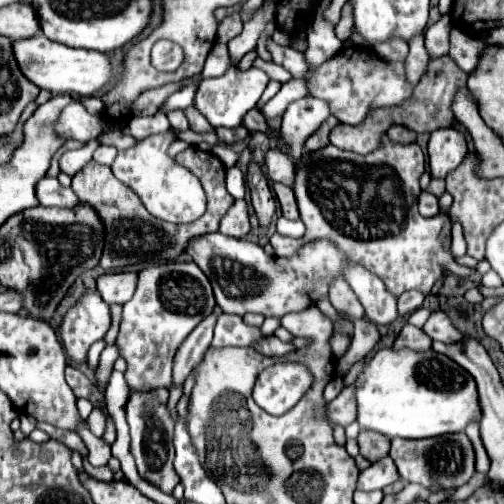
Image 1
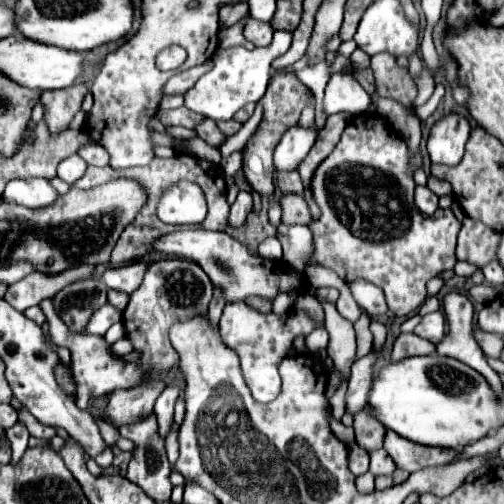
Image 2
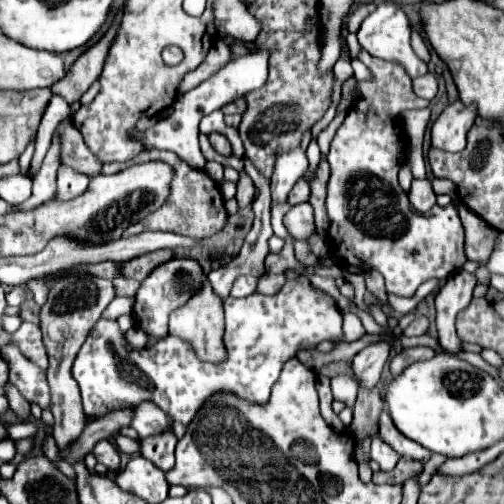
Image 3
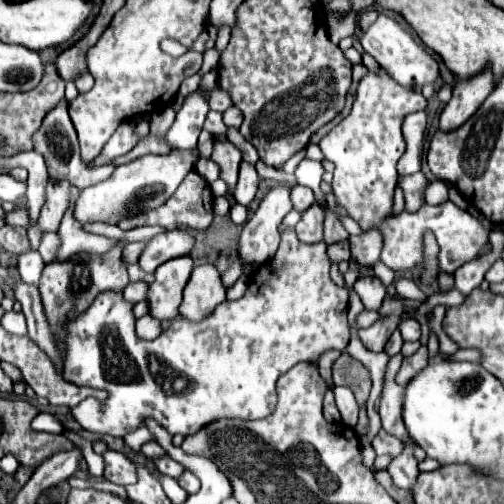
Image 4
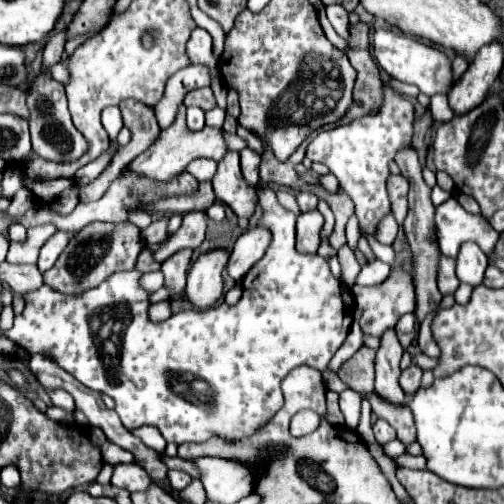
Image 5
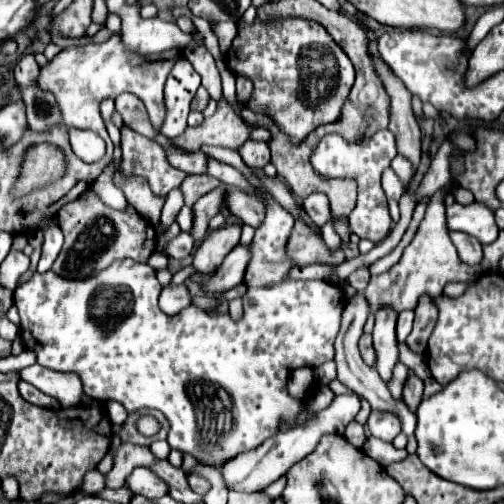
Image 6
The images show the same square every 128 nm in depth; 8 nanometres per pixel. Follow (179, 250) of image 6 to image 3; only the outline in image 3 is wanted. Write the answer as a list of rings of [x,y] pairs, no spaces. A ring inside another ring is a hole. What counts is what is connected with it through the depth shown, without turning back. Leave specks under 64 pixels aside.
[[[172,258],[160,266],[156,266],[148,278],[142,282],[136,302],[132,308],[132,320],[134,326],[144,330],[152,340],[160,340],[168,336],[168,316],[172,310],[184,306],[204,284],[206,276],[200,268],[200,264],[194,258]]]

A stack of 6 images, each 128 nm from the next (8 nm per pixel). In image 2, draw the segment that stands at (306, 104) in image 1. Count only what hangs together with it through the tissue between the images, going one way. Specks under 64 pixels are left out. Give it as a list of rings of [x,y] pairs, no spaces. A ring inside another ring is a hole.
[[[334,74],[324,92],[324,114],[348,112],[352,116],[364,112],[370,104],[368,92],[352,74]],[[300,122],[294,124],[278,142],[274,150],[274,168],[276,170],[296,170],[304,156],[310,152],[312,144],[316,142],[318,126],[302,126]]]

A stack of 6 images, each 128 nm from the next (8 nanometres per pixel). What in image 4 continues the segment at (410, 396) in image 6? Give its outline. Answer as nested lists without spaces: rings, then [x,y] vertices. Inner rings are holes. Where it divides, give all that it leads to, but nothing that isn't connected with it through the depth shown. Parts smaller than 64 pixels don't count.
[[[420,346],[420,348],[416,350],[416,354],[412,354],[410,358],[404,358],[402,368],[400,368],[398,374],[396,374],[396,384],[398,384],[398,386],[408,384],[408,380],[410,380],[412,376],[416,376],[416,372],[420,372],[420,370],[426,368],[426,366],[428,366],[428,348],[426,348],[426,346]]]

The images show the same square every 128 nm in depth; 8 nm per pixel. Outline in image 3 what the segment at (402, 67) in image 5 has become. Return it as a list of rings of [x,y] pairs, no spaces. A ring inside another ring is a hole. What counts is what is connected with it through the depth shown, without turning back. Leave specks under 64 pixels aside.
[[[382,2],[378,4],[378,8],[362,22],[360,30],[358,30],[358,42],[362,48],[366,48],[372,56],[382,58],[382,60],[400,60],[406,68],[406,72],[410,74],[410,78],[422,76],[428,72],[426,62],[422,62],[416,52],[410,46],[410,24],[406,16],[396,16],[398,6],[394,2]]]

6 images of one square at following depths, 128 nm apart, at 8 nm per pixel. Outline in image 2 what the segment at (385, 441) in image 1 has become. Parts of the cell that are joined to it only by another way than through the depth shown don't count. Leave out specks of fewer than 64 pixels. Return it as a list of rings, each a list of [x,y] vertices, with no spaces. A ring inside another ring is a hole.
[[[364,408],[354,416],[354,432],[356,432],[356,442],[366,452],[374,452],[384,444],[386,428],[378,420],[372,420],[372,416],[368,416],[368,408]]]

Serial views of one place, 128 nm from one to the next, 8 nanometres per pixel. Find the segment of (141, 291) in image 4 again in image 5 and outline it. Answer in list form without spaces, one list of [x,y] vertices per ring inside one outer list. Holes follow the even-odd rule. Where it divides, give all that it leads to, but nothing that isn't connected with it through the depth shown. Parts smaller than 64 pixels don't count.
[[[162,272],[142,274],[142,278],[140,278],[140,286],[142,286],[148,294],[156,292],[158,288],[162,288],[162,284],[164,284],[164,276],[162,276]]]

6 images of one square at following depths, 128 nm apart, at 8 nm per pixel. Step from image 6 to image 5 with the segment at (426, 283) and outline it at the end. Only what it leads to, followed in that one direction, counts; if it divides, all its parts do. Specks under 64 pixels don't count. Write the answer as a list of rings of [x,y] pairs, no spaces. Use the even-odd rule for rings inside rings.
[[[446,256],[440,258],[440,272],[438,272],[438,288],[442,294],[454,294],[460,280],[454,274],[456,260],[448,260]],[[398,266],[392,270],[392,274],[388,276],[388,280],[384,280],[378,286],[352,286],[352,296],[356,306],[362,310],[362,318],[360,318],[360,328],[366,336],[376,336],[380,338],[386,330],[394,328],[396,322],[400,320],[400,316],[408,314],[414,310],[416,302],[414,302],[414,284],[412,284],[412,266]]]

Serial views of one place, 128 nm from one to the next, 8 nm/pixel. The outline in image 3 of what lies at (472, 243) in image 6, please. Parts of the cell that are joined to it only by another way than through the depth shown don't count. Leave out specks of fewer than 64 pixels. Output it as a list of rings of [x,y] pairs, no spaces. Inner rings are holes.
[[[464,270],[448,276],[446,284],[436,296],[436,328],[438,344],[448,354],[462,352],[462,340],[456,334],[456,316],[468,308],[472,300],[472,290],[476,286],[474,274]]]

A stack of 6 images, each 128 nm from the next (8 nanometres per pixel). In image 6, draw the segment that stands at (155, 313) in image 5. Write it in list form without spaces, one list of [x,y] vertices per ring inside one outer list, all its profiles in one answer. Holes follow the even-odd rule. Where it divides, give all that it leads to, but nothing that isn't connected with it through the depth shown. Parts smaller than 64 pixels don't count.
[[[184,284],[168,286],[160,294],[160,310],[166,314],[176,314],[190,304],[190,294]]]

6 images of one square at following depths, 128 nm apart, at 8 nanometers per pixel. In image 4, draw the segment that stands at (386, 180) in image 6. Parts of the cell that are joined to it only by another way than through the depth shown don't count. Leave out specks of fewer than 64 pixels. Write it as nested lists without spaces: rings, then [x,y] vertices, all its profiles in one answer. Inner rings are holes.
[[[416,172],[416,174],[400,178],[400,186],[404,190],[406,210],[408,212],[418,212],[424,206],[424,192],[426,192],[428,184],[430,182],[422,172]]]

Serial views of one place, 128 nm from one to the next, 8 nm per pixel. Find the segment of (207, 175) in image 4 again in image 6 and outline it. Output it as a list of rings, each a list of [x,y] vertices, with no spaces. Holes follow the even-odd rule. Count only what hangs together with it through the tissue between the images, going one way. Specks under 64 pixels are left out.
[[[156,136],[156,142],[164,148],[168,162],[174,168],[180,168],[186,174],[206,174],[208,172],[208,156],[204,152],[196,152],[196,154],[186,154],[186,152],[176,152],[176,148],[168,148],[168,144],[164,144],[166,136]]]

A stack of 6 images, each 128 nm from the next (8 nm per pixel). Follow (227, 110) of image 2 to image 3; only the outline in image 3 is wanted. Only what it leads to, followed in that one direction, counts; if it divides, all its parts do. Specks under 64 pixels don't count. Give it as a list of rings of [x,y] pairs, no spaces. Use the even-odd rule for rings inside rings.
[[[266,48],[262,52],[254,52],[254,54],[244,54],[244,56],[232,56],[216,74],[212,74],[208,80],[204,80],[202,84],[198,84],[196,88],[192,88],[186,94],[178,94],[178,98],[172,104],[172,114],[164,120],[158,120],[152,128],[148,128],[144,134],[142,132],[132,132],[138,140],[142,140],[144,144],[152,144],[156,148],[162,150],[172,150],[176,152],[180,158],[186,160],[186,164],[192,164],[192,168],[203,169],[207,163],[200,145],[198,122],[202,120],[202,116],[224,108],[226,104],[244,98],[248,92],[252,90],[260,90],[266,80],[268,80],[268,58],[272,52],[268,52]]]

